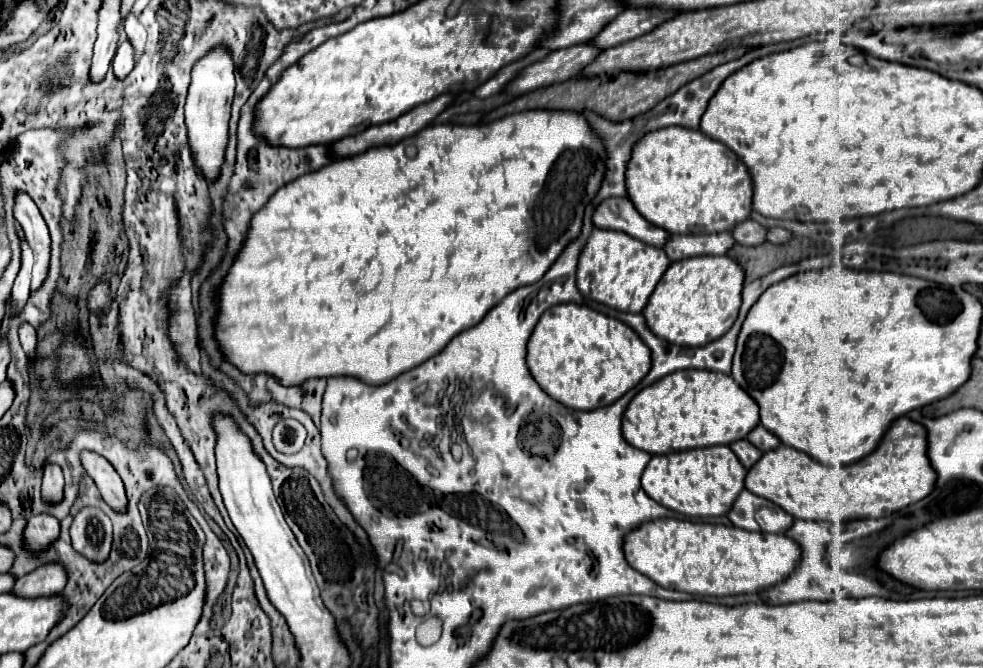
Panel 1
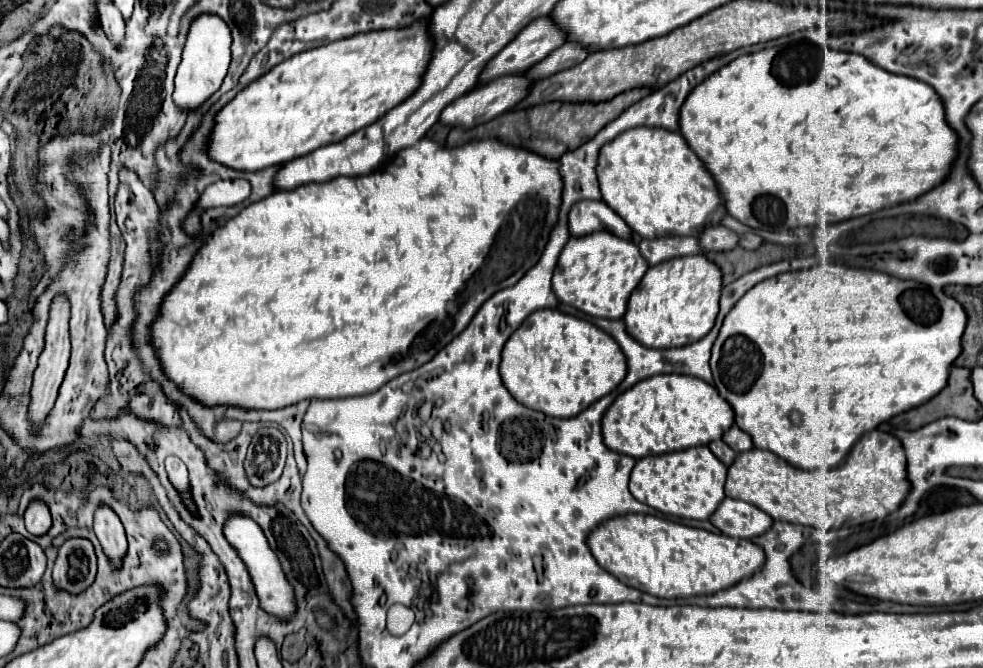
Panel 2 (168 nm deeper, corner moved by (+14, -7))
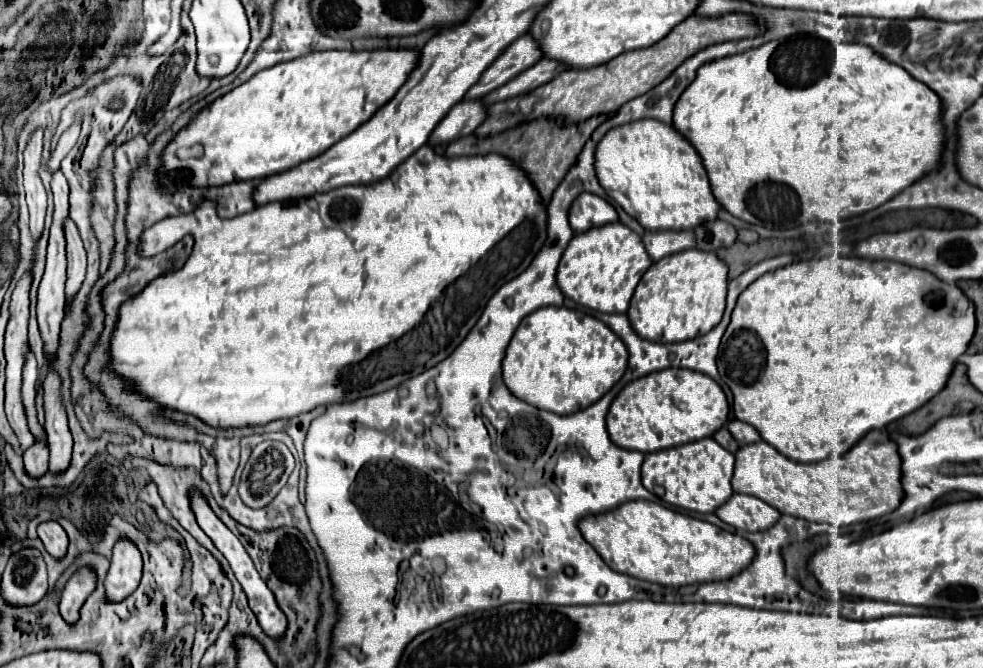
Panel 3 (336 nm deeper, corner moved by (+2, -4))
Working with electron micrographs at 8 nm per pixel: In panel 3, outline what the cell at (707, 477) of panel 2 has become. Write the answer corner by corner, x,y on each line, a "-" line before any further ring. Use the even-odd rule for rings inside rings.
701,438
669,450
645,454
641,480
649,492
659,496
667,504
693,512
715,512
733,494
731,490
733,462
735,462
733,454
719,446
713,438

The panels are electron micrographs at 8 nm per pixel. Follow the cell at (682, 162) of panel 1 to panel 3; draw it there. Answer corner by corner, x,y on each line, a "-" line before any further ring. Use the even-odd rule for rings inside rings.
643,118
611,128
595,148
595,172
601,188
645,230
693,230
697,224
717,218
721,206
711,194
707,172
695,148
673,126

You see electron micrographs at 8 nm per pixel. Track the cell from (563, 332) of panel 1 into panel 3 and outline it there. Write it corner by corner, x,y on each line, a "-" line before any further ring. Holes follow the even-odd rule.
545,306
525,316
505,358
503,382
523,402
555,414
573,414
597,402
625,372
627,348
601,320
565,306

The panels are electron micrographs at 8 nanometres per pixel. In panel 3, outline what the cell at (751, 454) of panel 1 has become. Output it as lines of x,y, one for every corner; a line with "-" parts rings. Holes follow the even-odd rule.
723,426
723,428
719,428
715,434
713,434
713,438
725,448
725,450
729,450
729,452
737,452
737,448
739,448
739,444
735,442
735,438
729,434
729,430

